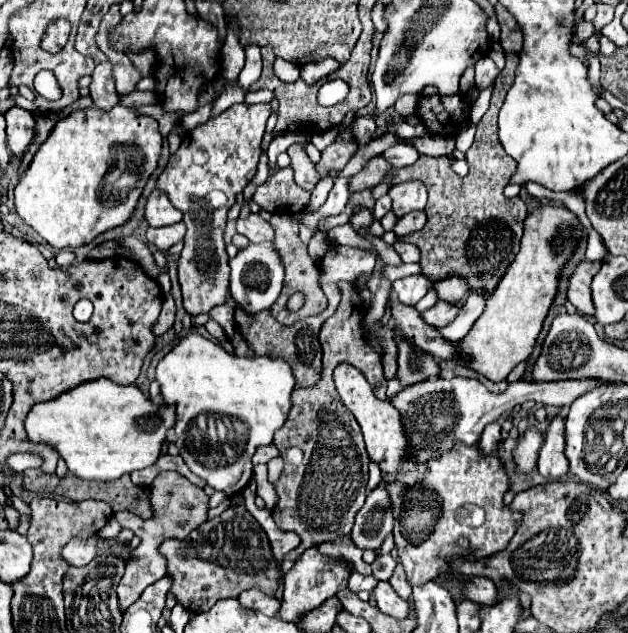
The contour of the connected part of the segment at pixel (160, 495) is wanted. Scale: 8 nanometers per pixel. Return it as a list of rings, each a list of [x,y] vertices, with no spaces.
[[[163,471],[153,479],[153,483],[149,485],[149,503],[151,503],[151,511],[153,511],[151,519],[141,519],[141,517],[125,513],[125,511],[117,511],[113,515],[113,519],[121,527],[131,529],[141,539],[139,547],[135,547],[131,551],[125,575],[123,575],[121,583],[117,585],[119,605],[123,611],[141,595],[141,591],[145,587],[149,587],[151,583],[155,583],[157,579],[161,579],[165,575],[167,559],[159,553],[159,545],[167,539],[183,541],[185,537],[189,537],[189,533],[203,523],[203,519],[209,511],[209,495],[205,495],[205,491],[201,487],[193,485],[187,477],[183,477],[181,473],[175,473],[175,471]]]

